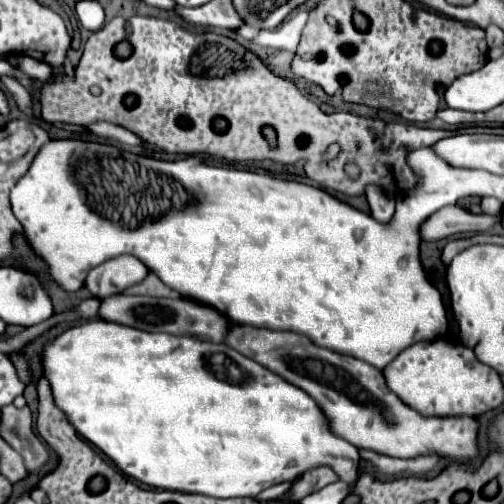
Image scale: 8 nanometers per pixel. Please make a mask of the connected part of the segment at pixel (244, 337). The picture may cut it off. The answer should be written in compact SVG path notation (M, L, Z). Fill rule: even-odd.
M229 325L225 343L285 381L305 389L323 415L329 417L327 423L331 433L347 439L359 449L373 449L405 459L419 453L437 453L457 461L477 457L477 421L473 417L421 417L389 391L389 387L385 395L383 373L361 359L323 349L295 331L271 331L251 325Z

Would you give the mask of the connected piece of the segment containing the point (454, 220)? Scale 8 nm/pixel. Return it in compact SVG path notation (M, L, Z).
M451 205L451 207L439 209L427 221L423 221L419 235L421 235L421 241L439 241L455 233L485 231L495 221L497 221L497 215L473 215L457 205Z

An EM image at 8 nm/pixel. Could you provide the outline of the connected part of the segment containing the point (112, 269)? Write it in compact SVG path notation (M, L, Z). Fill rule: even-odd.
M121 255L91 269L85 279L85 285L91 291L91 295L105 299L143 281L147 273L149 269L141 261L137 261L137 257Z

